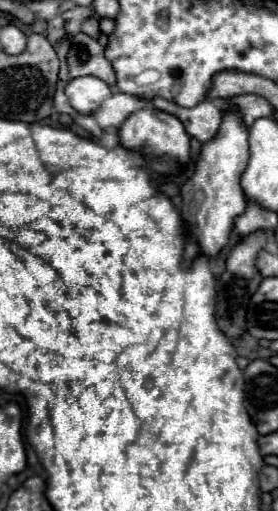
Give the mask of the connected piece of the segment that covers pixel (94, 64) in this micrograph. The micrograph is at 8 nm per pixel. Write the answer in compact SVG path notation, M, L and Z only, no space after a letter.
M79 32L73 36L73 44L69 50L69 74L71 78L79 76L97 76L105 80L109 86L115 86L115 70L111 62L105 58L105 48L91 36Z

